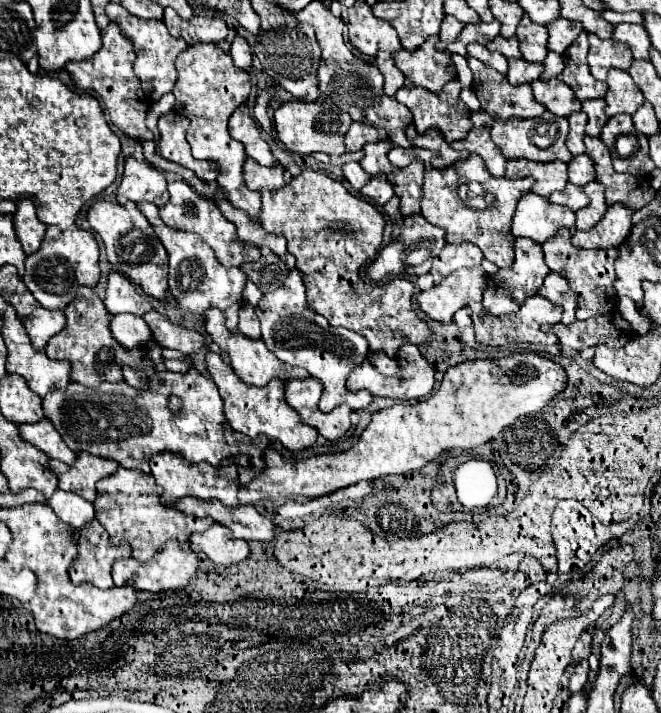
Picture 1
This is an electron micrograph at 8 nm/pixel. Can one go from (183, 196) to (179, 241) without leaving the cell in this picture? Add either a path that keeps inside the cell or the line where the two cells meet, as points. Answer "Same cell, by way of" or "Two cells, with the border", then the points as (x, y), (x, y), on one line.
Two cells, with the border (159, 207), (160, 218), (168, 228), (195, 232), (214, 250), (216, 258), (218, 262), (222, 263), (222, 266), (226, 268), (240, 267)

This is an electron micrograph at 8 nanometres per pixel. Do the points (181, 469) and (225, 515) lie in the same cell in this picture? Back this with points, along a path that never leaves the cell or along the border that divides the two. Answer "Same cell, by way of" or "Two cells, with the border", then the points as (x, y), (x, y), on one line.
Two cells, with the border (172, 505), (175, 499), (188, 496), (195, 496), (202, 500), (216, 499), (226, 506), (236, 507), (239, 505)

